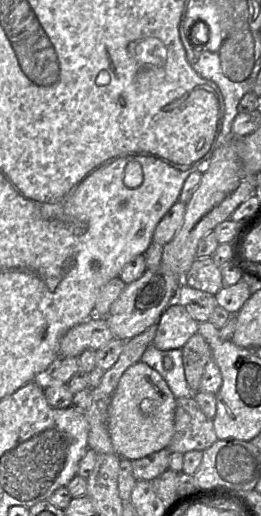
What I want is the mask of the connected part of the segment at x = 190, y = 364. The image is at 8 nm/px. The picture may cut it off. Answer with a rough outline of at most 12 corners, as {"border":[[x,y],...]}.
{"border":[[196,333],[181,348],[185,377],[193,393],[212,352]]}

